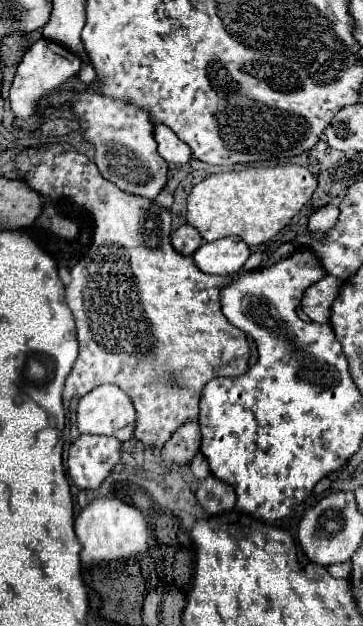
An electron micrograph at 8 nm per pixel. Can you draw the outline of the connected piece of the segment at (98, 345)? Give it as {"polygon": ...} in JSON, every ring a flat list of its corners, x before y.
{"polygon":[[52,143,52,145,36,145,36,147,28,147,24,151,20,151,16,155,16,171,18,177,24,179,28,183,30,189,38,191,44,197,50,199,68,199,74,205,86,209,92,219,94,219,94,237,92,237,92,247,88,249,88,255,72,269,72,285,70,289,66,289,66,297,70,295,70,309,74,313,74,321,76,321,76,331,78,331,78,343,80,343,80,355,66,379,66,389,64,389,64,399,70,401,72,397,84,397,86,393,90,393,94,387,102,385,102,383,112,383,118,385,120,389,124,389,130,399,134,401,136,407,136,433,134,437,138,441,142,441,146,447,162,447,172,433,188,423,198,419,198,401,200,401,200,393,204,389,204,385,214,379,214,377,234,377,234,375,242,375,248,369,248,357,250,357,250,349,248,349,248,341,242,329,234,327,222,313,222,305,220,305,220,291,226,283,230,283,234,279,234,275,230,277,218,277,218,275,200,275,200,271,196,271,196,265,192,263,190,257,184,257,180,253,174,251,174,247,170,245,170,211,164,209,162,205,158,205,152,199,146,197,138,197,138,195,130,195,124,193,122,189,118,189,114,183,108,183,106,179,102,179,102,175,98,173,96,165,92,163,92,159,88,159,86,155,80,155,72,145,68,143]]}

